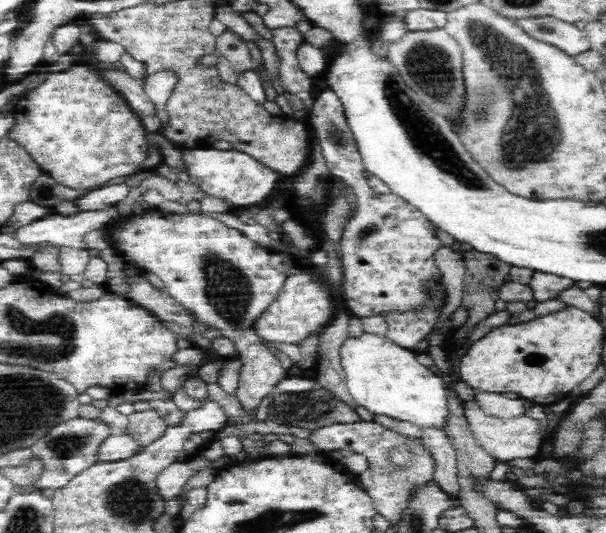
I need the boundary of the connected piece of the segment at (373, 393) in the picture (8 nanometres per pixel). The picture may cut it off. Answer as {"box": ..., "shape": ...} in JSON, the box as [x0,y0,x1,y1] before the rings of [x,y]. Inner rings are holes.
{"box":[340,334,450,432],"shape":[[[362,334],[354,340],[346,339],[340,350],[341,365],[346,373],[347,387],[354,401],[374,416],[386,416],[400,422],[406,422],[422,430],[445,432],[450,424],[449,394],[450,390],[436,372],[418,362],[414,350],[402,348],[386,336]]]}

